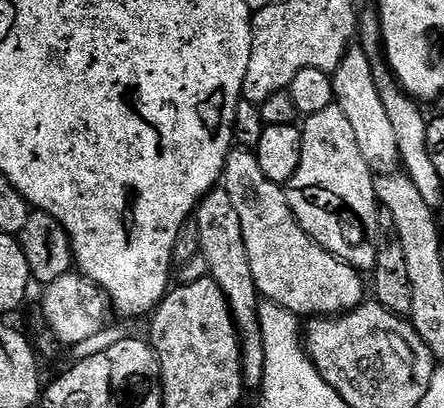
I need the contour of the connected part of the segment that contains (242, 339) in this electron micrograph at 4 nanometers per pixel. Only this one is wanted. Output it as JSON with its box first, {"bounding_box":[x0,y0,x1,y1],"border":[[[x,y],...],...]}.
{"bounding_box":[195,186,265,389],"border":[[[218,186],[208,192],[197,205],[195,223],[201,243],[200,259],[209,267],[208,275],[223,292],[223,298],[233,316],[237,328],[237,342],[241,348],[241,382],[246,389],[260,389],[265,381],[265,339],[259,322],[257,305],[259,293],[255,274],[251,274],[251,262],[247,258],[247,246],[243,242],[243,226],[239,226],[239,214],[231,206],[231,198],[224,187]]]}

